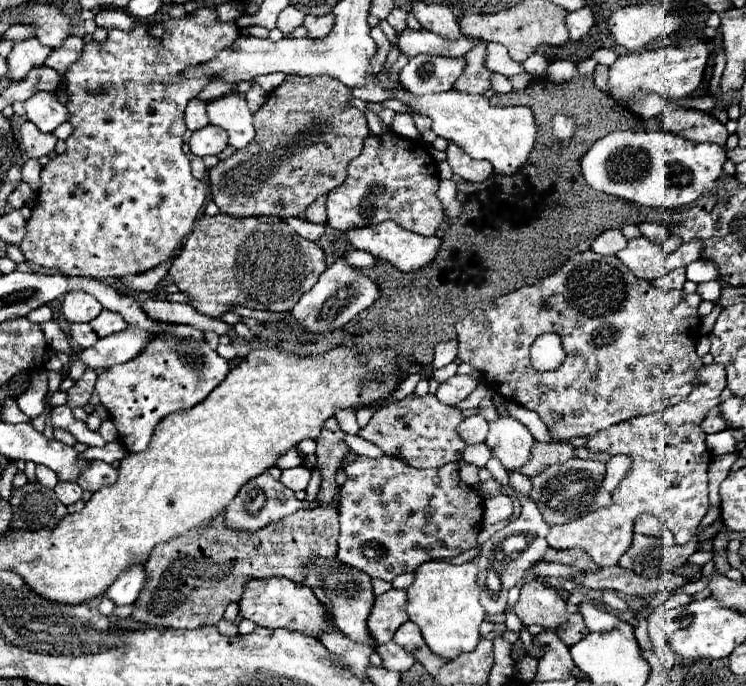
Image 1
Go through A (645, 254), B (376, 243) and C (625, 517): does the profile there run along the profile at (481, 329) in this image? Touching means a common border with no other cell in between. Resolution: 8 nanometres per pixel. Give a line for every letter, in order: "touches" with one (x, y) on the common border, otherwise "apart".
A: touches (630, 269)
B: apart
C: touches (653, 411)

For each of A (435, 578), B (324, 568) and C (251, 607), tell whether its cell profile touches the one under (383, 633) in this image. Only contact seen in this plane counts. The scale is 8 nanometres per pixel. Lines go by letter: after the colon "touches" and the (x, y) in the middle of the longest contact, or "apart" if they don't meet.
A: touches (405, 605)
B: touches (367, 625)
C: apart

